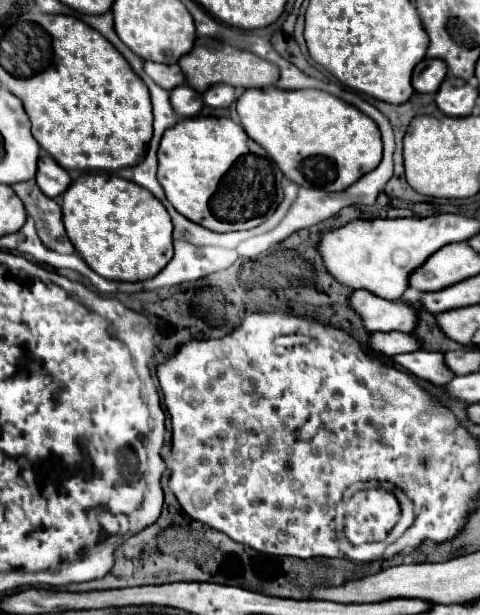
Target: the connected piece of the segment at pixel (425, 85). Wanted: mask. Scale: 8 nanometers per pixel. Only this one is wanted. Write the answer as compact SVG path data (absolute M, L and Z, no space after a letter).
M423 59L413 69L413 89L419 93L435 93L447 73L441 59Z

